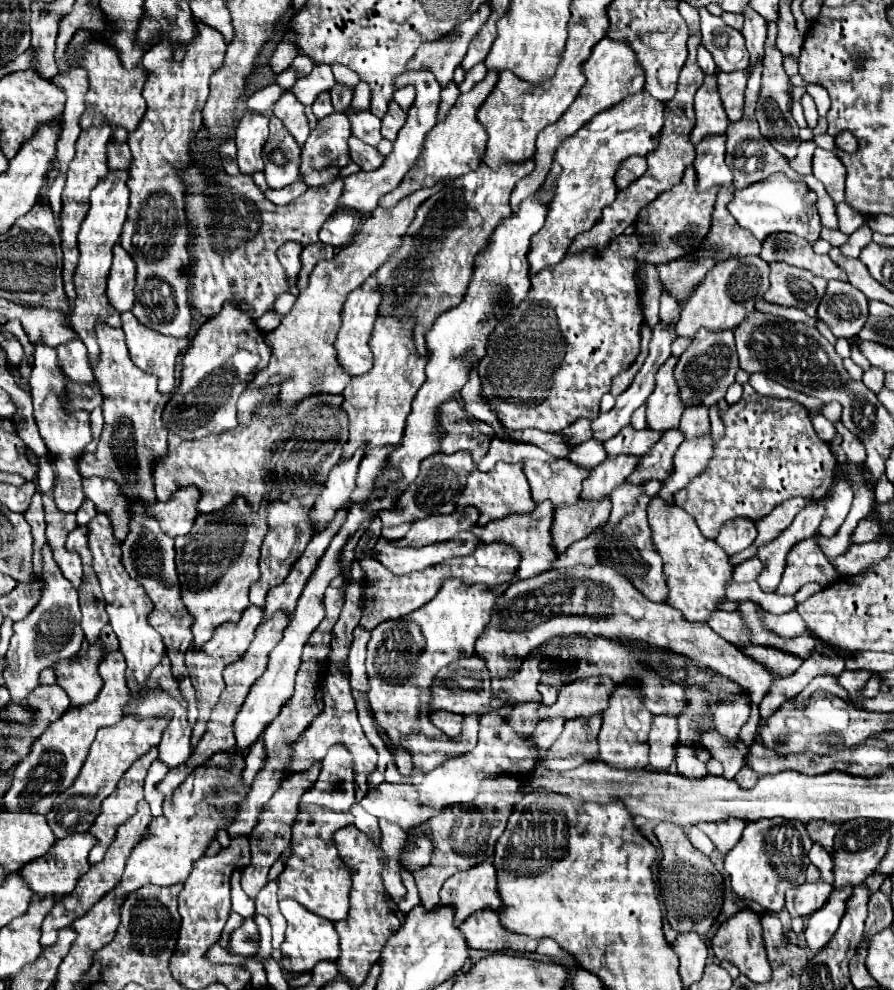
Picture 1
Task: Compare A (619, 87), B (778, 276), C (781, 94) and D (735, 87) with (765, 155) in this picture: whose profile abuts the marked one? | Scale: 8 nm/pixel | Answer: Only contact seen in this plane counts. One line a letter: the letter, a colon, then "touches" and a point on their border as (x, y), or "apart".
A: apart
B: apart
C: touches (757, 121)
D: touches (743, 100)

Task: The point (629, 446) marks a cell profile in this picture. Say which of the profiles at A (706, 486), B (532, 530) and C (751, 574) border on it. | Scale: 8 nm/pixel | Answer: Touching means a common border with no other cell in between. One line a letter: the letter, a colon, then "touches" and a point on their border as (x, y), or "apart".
A: apart
B: apart
C: apart

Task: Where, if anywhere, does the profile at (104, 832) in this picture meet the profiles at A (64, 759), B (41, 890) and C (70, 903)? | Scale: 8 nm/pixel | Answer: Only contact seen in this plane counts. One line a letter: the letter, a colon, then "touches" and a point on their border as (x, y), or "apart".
A: apart
B: touches (93, 847)
C: touches (109, 845)

